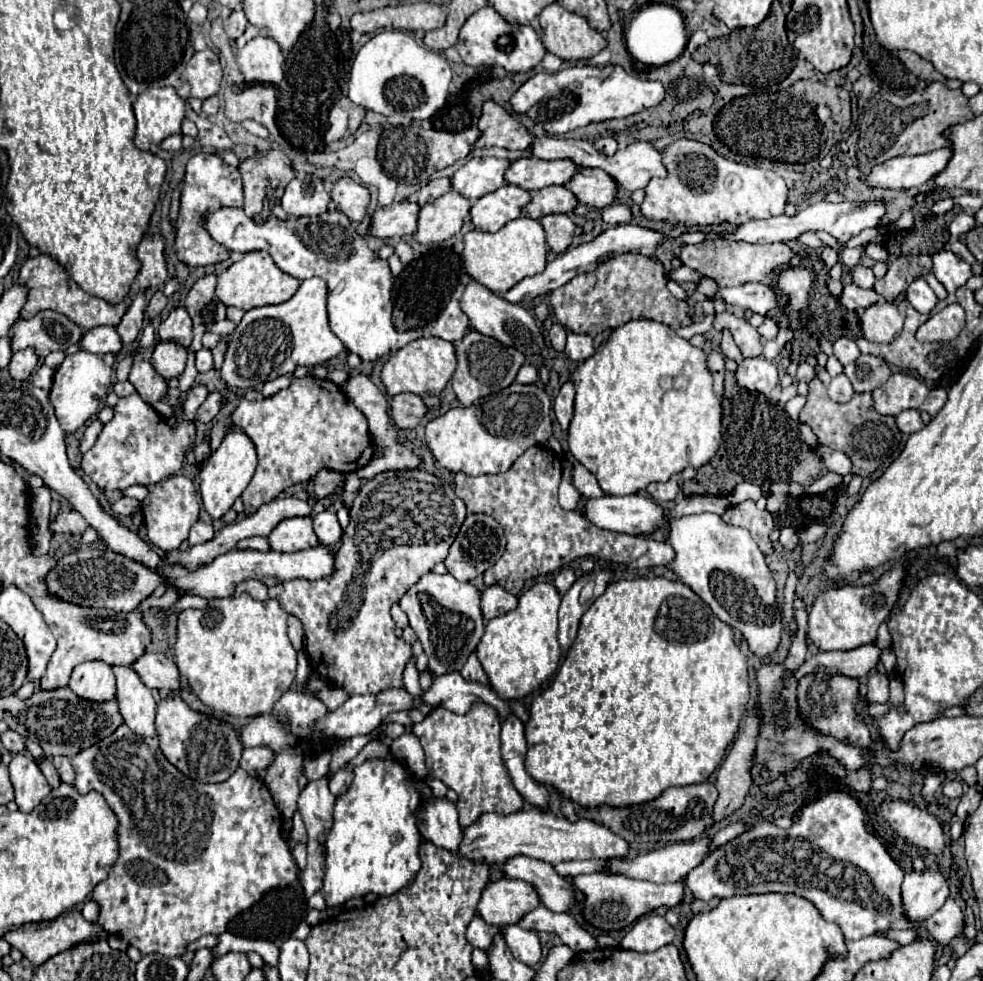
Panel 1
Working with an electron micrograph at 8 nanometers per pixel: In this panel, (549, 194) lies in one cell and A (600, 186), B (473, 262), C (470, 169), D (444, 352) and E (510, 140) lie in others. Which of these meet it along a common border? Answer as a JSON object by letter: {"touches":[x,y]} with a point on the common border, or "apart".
{"A":{"touches":[573,193]},"B":{"touches":[531,217]},"C":"apart","D":"apart","E":"apart"}

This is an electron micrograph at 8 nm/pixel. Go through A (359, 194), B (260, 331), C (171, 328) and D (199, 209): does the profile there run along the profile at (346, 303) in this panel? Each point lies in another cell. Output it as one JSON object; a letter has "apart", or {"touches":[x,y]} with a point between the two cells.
{"A":{"touches":[346,215]},"B":{"touches":[326,309]},"C":"apart","D":{"touches":[207,229]}}

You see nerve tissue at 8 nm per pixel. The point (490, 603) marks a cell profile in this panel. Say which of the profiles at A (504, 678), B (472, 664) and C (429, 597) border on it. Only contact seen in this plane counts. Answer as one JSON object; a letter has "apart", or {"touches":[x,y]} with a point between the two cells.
{"A":{"touches":[506,612]},"B":"apart","C":{"touches":[480,607]}}

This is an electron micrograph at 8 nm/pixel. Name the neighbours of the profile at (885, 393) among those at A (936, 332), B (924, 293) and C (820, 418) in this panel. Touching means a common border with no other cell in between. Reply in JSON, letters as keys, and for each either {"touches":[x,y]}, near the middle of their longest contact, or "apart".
{"A":"apart","B":"apart","C":{"touches":[876,409]}}

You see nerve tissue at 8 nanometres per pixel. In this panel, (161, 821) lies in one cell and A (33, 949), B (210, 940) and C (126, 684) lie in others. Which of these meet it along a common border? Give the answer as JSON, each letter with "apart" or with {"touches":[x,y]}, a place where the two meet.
{"A":{"touches":[102,928]},"B":{"touches":[196,939]},"C":{"touches":[137,733]}}

